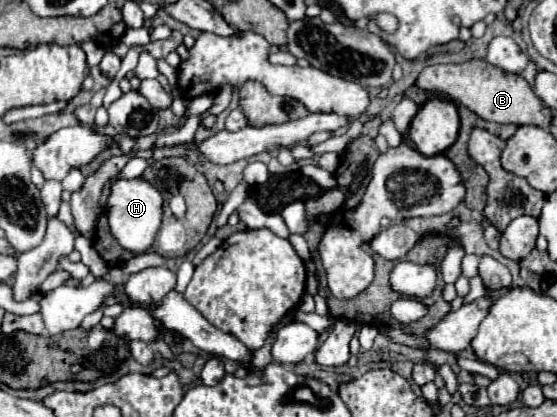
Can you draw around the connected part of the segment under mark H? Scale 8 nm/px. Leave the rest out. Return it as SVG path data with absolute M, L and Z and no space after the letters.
M144 178L118 180L112 186L112 194L108 198L108 222L112 236L118 240L122 248L134 254L146 252L152 246L162 222L162 194Z

